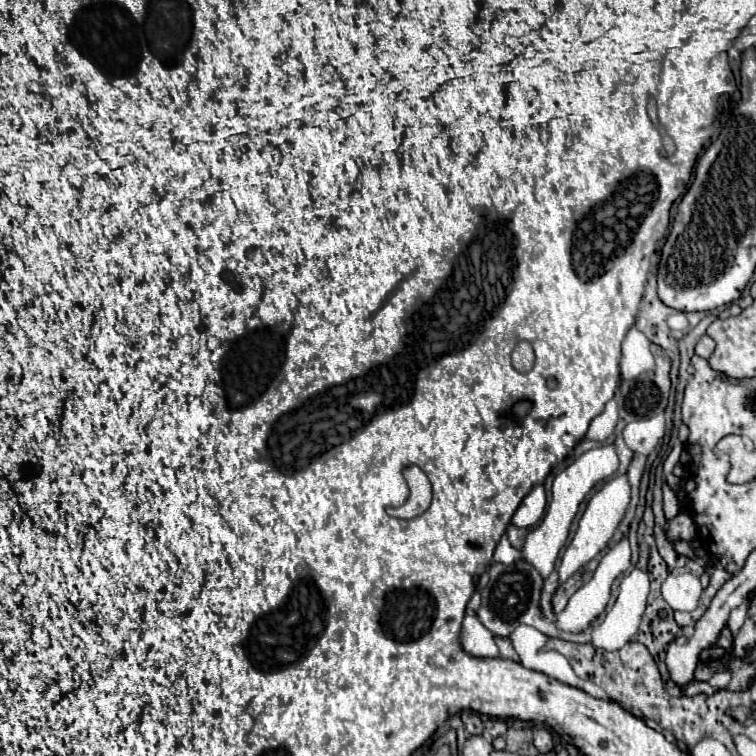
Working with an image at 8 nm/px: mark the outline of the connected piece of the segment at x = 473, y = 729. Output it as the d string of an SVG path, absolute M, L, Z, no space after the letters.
M464 711L464 713L462 713L462 721L464 721L464 727L466 727L466 731L468 731L470 735L480 735L482 729L484 729L484 725L482 725L478 713Z

